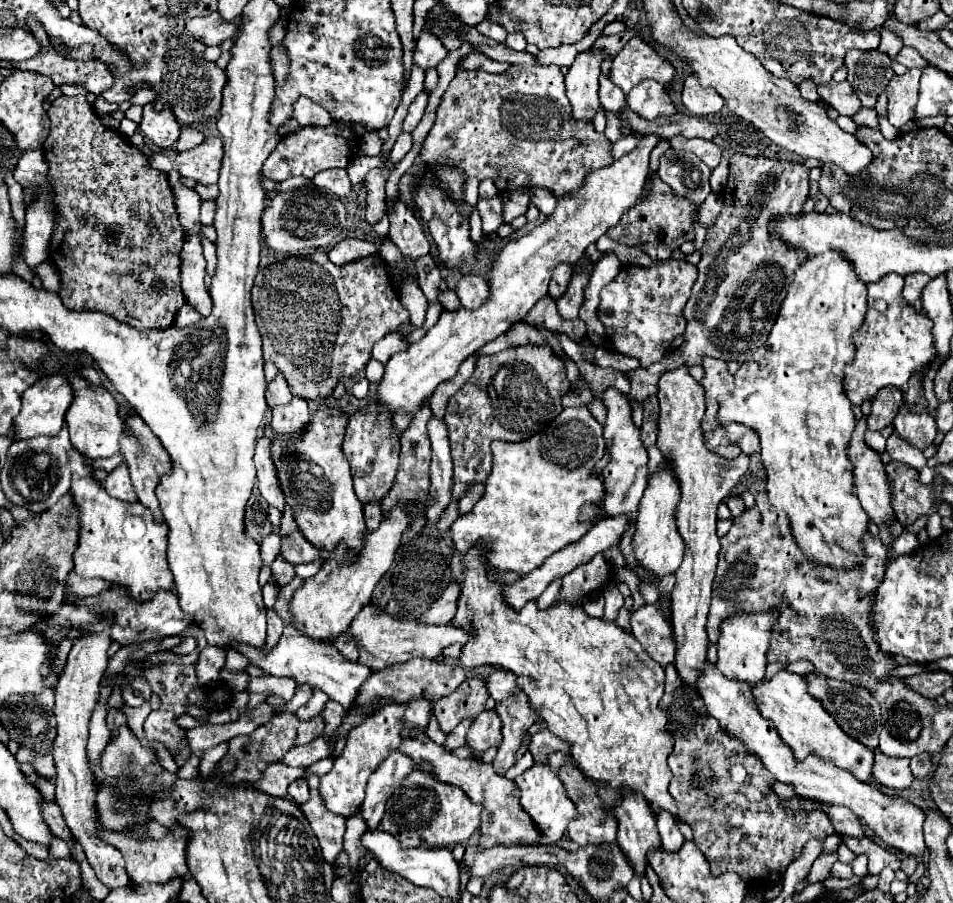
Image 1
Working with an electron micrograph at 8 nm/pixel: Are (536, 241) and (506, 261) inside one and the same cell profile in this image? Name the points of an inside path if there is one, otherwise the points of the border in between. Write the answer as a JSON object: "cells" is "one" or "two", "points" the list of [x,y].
{"cells":"one","points":[[521,252]]}

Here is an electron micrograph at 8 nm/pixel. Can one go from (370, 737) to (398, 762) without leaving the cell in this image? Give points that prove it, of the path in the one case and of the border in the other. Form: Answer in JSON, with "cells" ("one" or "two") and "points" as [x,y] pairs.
{"cells":"two","points":[[360,807],[364,802],[368,781],[371,779],[372,773],[384,762],[389,752],[400,748]]}

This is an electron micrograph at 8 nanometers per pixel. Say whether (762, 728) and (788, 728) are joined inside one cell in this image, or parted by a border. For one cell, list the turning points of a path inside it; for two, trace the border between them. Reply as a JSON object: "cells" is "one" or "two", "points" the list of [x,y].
{"cells":"two","points":[[752,690],[760,713],[764,716],[764,719],[772,721],[780,739],[791,749],[794,759],[796,761],[803,761],[811,754],[817,756]]}

